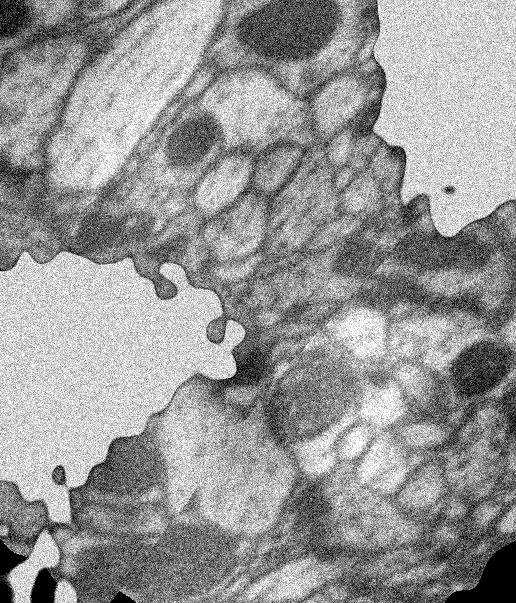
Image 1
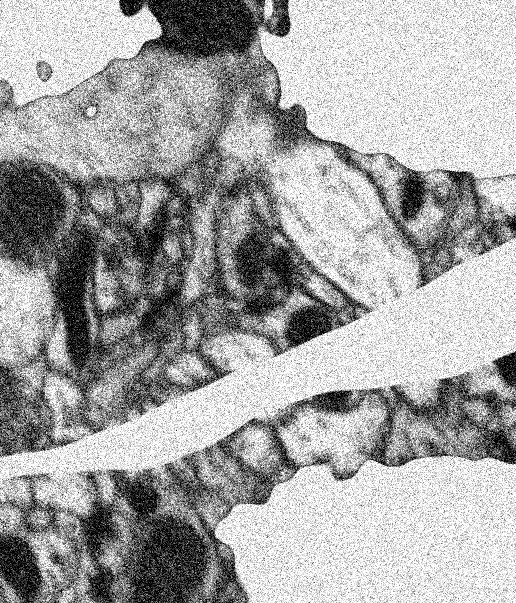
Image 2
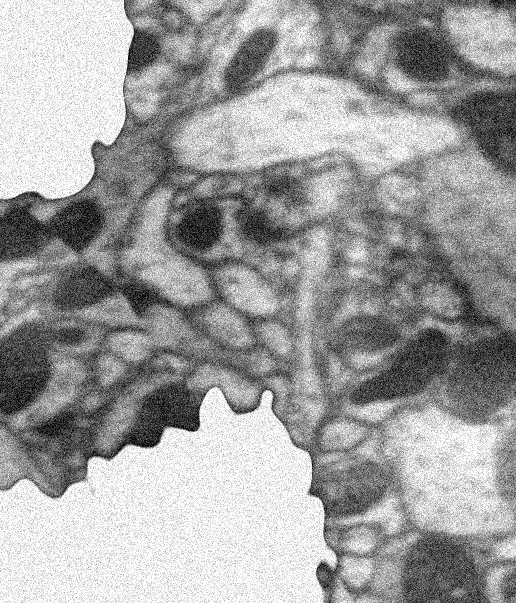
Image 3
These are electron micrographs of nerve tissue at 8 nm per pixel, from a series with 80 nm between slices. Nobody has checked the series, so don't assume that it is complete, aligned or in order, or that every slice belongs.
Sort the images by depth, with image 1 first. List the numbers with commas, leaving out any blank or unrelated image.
1, 2, 3

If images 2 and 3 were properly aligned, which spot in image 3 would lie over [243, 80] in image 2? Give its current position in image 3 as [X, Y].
[433, 124]

